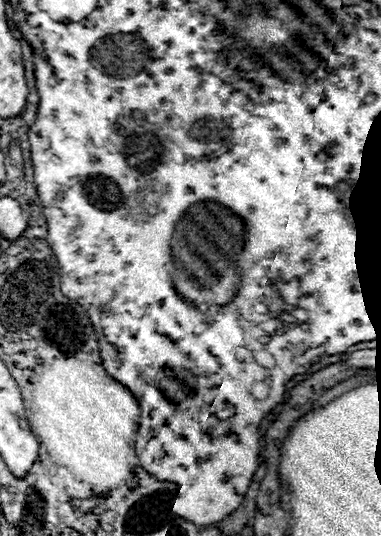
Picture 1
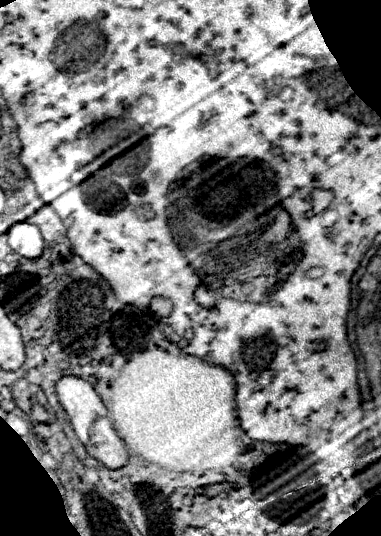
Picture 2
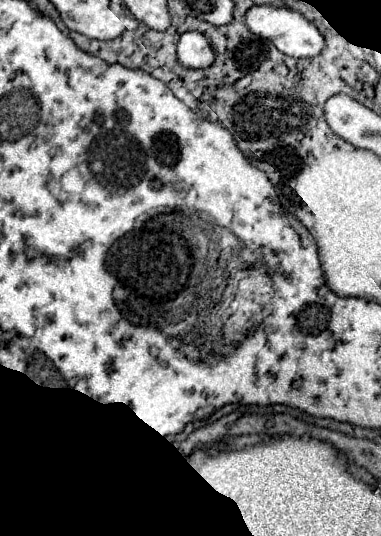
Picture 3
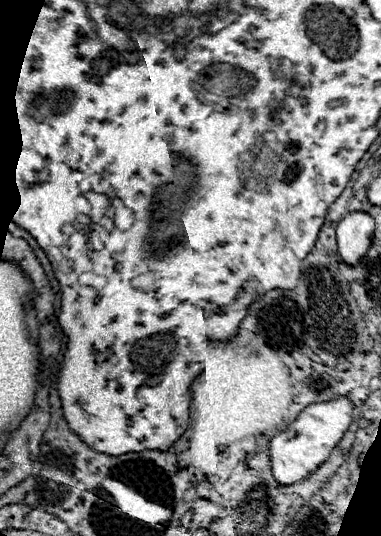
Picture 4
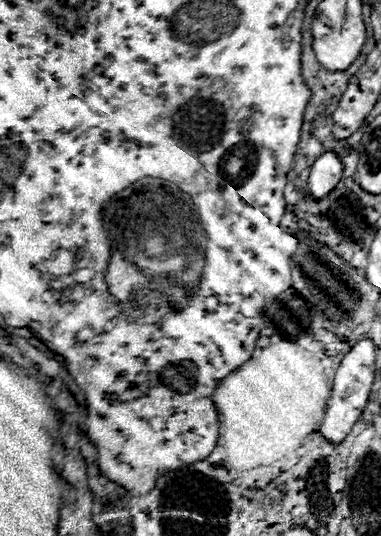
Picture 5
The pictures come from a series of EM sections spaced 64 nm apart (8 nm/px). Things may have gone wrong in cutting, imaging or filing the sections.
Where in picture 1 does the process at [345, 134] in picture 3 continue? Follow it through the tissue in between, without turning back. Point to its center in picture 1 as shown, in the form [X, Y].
[0, 396]

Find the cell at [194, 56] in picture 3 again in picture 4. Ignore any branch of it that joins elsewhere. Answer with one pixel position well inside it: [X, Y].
[352, 238]

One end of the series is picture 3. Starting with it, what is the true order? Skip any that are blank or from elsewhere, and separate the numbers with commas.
3, 2, 5, 1, 4

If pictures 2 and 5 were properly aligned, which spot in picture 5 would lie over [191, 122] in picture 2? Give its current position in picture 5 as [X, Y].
[145, 143]

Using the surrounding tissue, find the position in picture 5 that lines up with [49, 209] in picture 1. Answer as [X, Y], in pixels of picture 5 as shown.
[285, 177]

